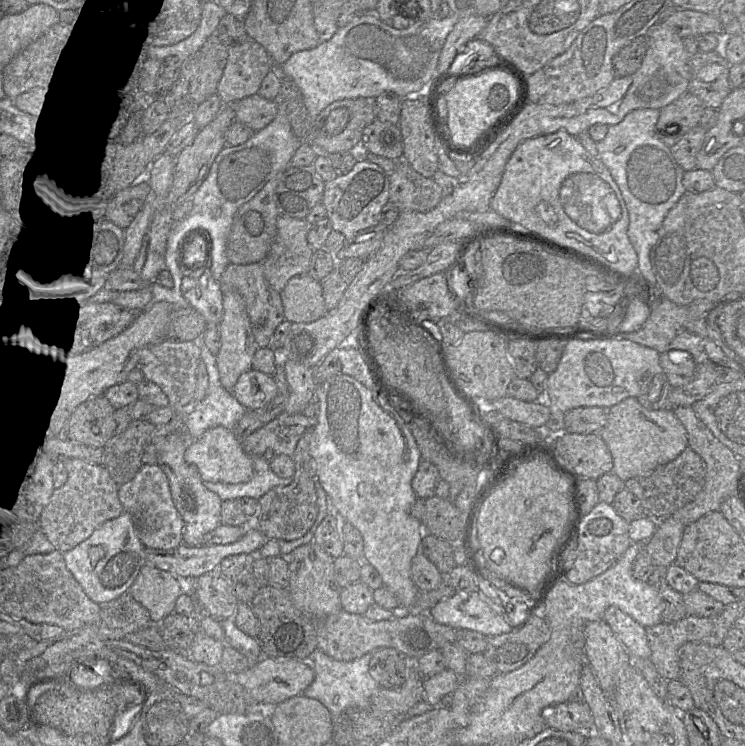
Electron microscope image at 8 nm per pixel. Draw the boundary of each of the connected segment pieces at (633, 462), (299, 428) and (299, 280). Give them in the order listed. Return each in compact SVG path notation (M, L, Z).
M628 397L608 409L606 424L599 432L613 458L613 473L623 482L635 477L651 474L659 466L675 460L687 447L687 433L673 413L673 408L649 410L644 408L635 397Z
M283 412L240 441L249 456L263 456L267 449L271 449L275 455L292 457L299 439L308 427L310 419L303 413Z
M301 274L291 278L280 293L280 296L284 319L290 323L311 323L327 313L321 283L308 274Z

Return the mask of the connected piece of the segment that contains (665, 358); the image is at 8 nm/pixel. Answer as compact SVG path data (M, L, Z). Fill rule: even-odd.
M685 351L659 353L659 363L665 375L665 381L671 387L681 387L689 383L696 368L691 355Z

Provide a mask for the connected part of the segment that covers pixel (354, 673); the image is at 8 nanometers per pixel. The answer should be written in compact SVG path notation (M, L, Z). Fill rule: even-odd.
M316 649L309 656L308 662L311 664L311 667L314 669L315 677L314 677L313 682L302 692L302 695L304 695L308 698L312 698L312 699L316 699L316 700L320 701L329 710L329 712L332 716L332 729L333 729L333 717L338 716L341 712L343 712L344 710L349 709L349 708L366 708L366 707L368 707L370 705L372 695L380 687L378 685L378 683L369 674L369 662L371 660L371 656L372 656L371 653L367 653L367 654L363 655L362 657L357 658L352 661L338 661L338 660L335 660L335 659L331 658L330 656L326 655L324 652L322 652L319 649Z

